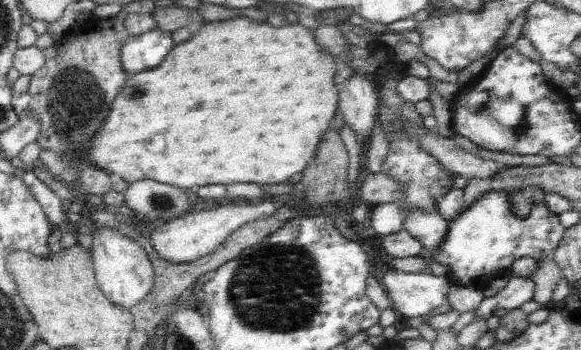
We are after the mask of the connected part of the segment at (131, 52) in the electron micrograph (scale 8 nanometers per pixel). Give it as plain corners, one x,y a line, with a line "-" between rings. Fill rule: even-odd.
157,28
143,35
131,36
121,51
123,69
129,74
155,69
174,45
170,33

